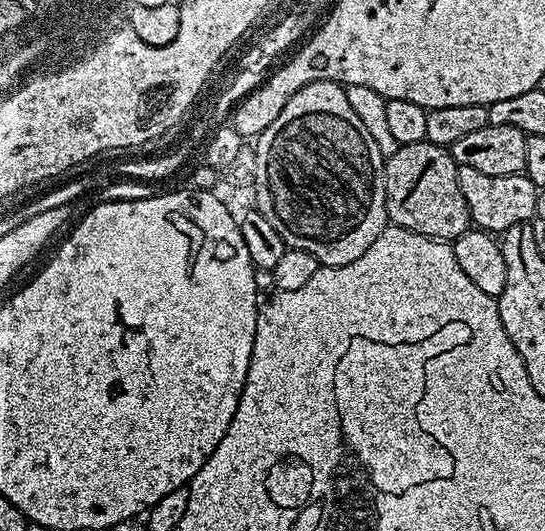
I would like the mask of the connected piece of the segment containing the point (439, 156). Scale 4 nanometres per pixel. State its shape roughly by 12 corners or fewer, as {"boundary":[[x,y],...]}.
{"boundary":[[398,145],[385,163],[392,224],[454,242],[471,228],[444,145]]}

